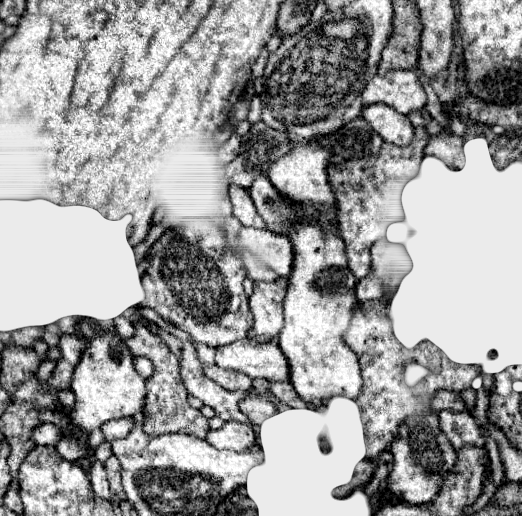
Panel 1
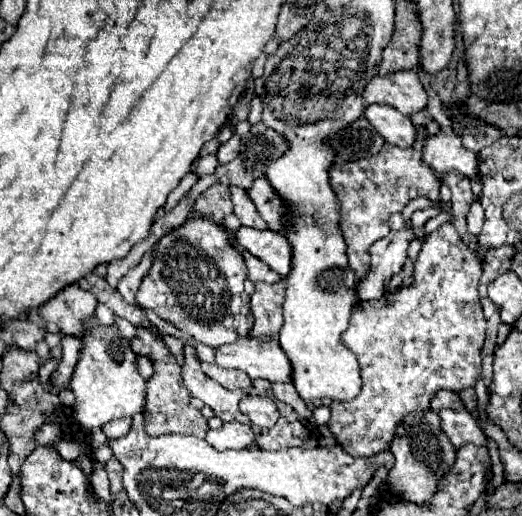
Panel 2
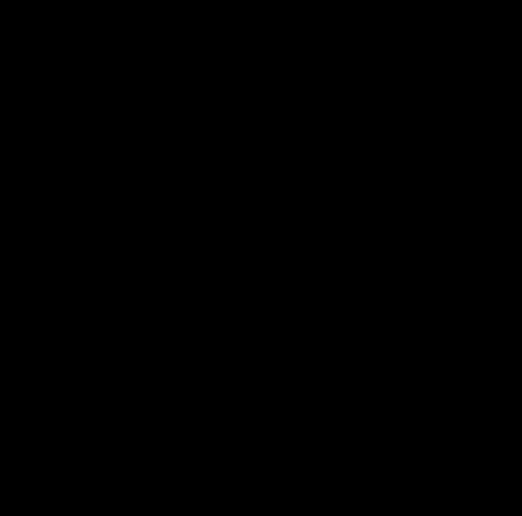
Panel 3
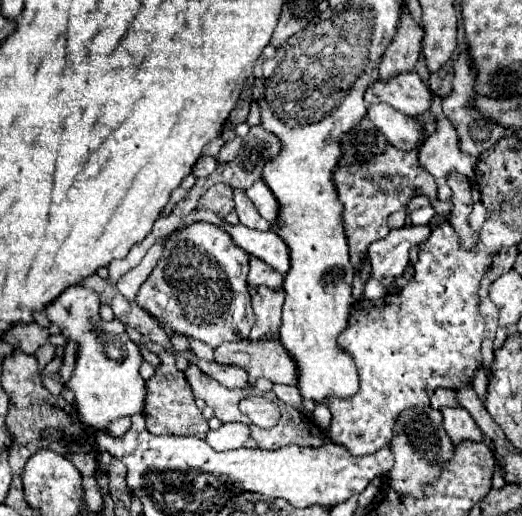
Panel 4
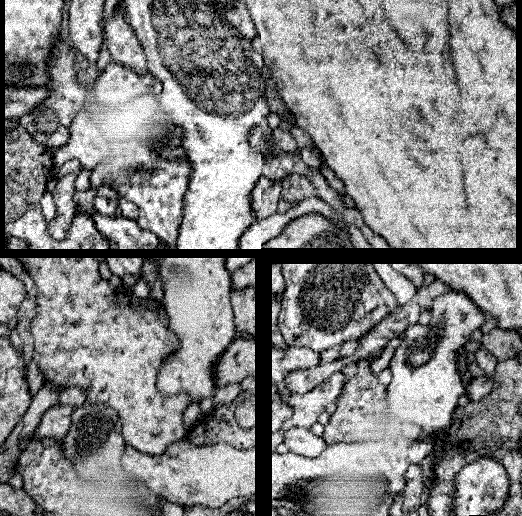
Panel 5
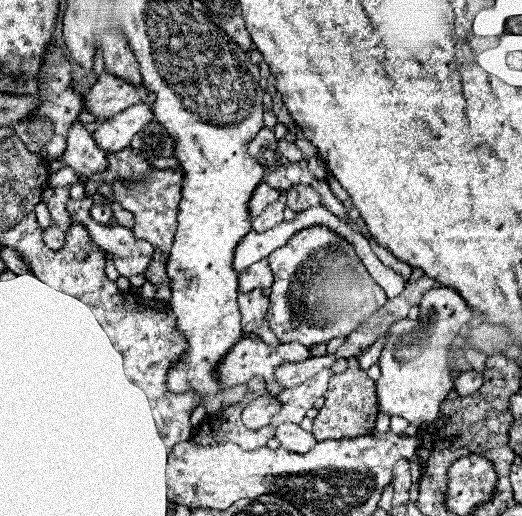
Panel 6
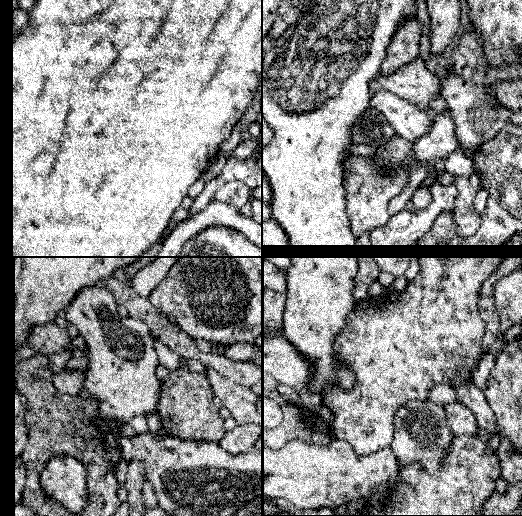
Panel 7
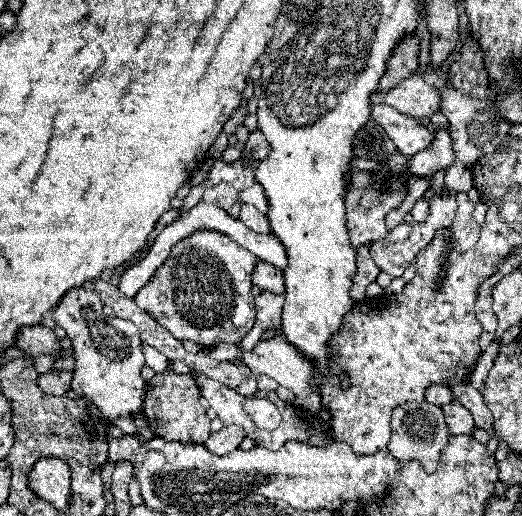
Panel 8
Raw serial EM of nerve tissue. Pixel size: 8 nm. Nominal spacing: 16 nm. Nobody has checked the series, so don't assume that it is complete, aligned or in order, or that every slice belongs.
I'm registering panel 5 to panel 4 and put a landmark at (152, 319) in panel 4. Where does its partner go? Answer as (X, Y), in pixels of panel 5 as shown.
(380, 324)

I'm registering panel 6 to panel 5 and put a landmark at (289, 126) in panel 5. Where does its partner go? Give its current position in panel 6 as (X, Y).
(295, 136)

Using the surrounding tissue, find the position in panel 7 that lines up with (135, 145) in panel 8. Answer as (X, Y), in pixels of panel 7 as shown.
(148, 143)

